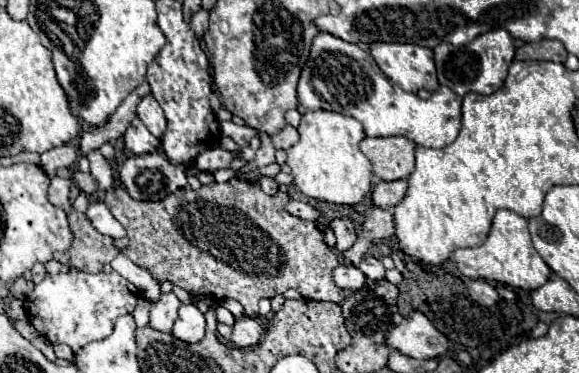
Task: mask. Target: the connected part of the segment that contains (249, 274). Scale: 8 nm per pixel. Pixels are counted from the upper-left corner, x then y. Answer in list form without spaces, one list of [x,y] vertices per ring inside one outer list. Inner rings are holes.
[[[232,178],[232,180],[222,182],[222,184],[212,182],[212,184],[208,184],[208,186],[202,186],[198,192],[194,192],[194,190],[188,186],[188,188],[184,188],[184,190],[178,190],[178,192],[170,194],[168,198],[164,198],[164,200],[160,200],[160,202],[136,202],[136,200],[132,200],[132,198],[128,196],[128,192],[124,190],[124,186],[116,186],[116,188],[112,188],[112,190],[106,192],[106,204],[108,204],[112,216],[116,216],[116,220],[126,228],[126,234],[128,234],[128,238],[130,238],[130,246],[128,246],[124,252],[132,258],[134,264],[138,264],[140,268],[146,268],[160,284],[162,284],[164,280],[168,280],[168,282],[172,282],[172,284],[176,284],[176,286],[188,290],[190,294],[202,294],[202,296],[216,298],[216,300],[234,298],[234,300],[238,300],[238,302],[244,306],[244,310],[246,310],[248,316],[256,316],[256,314],[258,314],[258,300],[260,300],[260,298],[274,298],[276,294],[284,294],[288,288],[296,288],[306,300],[324,300],[324,302],[338,302],[338,304],[342,304],[342,302],[346,300],[344,290],[338,288],[338,286],[334,284],[334,280],[332,280],[332,270],[340,264],[338,256],[326,246],[324,236],[322,236],[322,232],[318,230],[318,226],[316,226],[314,222],[296,218],[296,216],[292,216],[292,214],[286,212],[284,206],[288,204],[288,200],[290,200],[290,196],[288,196],[286,192],[280,192],[280,190],[278,190],[274,196],[268,196],[268,194],[262,192],[260,184],[248,182],[248,180],[238,180],[238,178]]]

